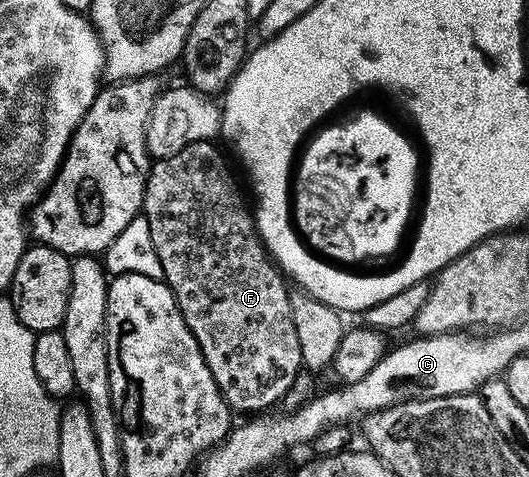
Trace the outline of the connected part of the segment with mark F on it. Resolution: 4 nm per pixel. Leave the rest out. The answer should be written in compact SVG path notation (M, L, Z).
M202 139L185 145L181 153L168 159L156 159L147 172L142 218L149 221L153 249L161 261L162 280L173 293L189 325L189 333L197 337L197 345L217 381L217 389L232 412L263 413L274 403L283 403L295 379L304 370L297 328L293 326L291 291L288 280L267 254L259 232L255 230L252 208L243 200L227 163L214 142Z

